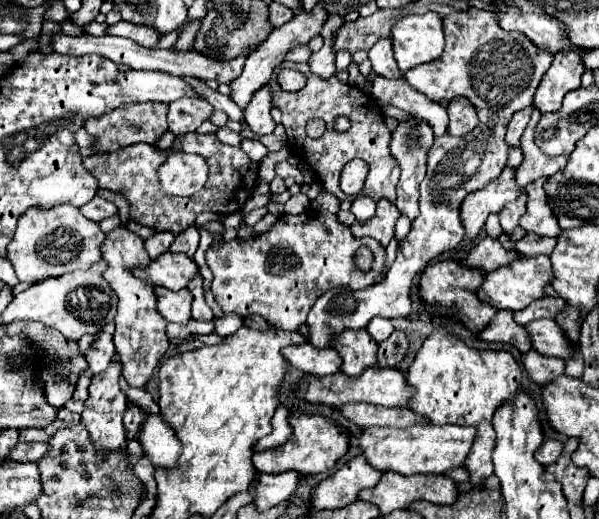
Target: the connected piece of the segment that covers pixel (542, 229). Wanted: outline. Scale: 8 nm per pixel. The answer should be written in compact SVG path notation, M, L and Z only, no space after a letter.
M539 178L527 184L525 192L529 196L529 202L527 202L525 216L519 220L519 226L539 236L559 236L561 228L559 228L559 222L555 222L555 214L551 212L543 184L545 184L545 178Z

